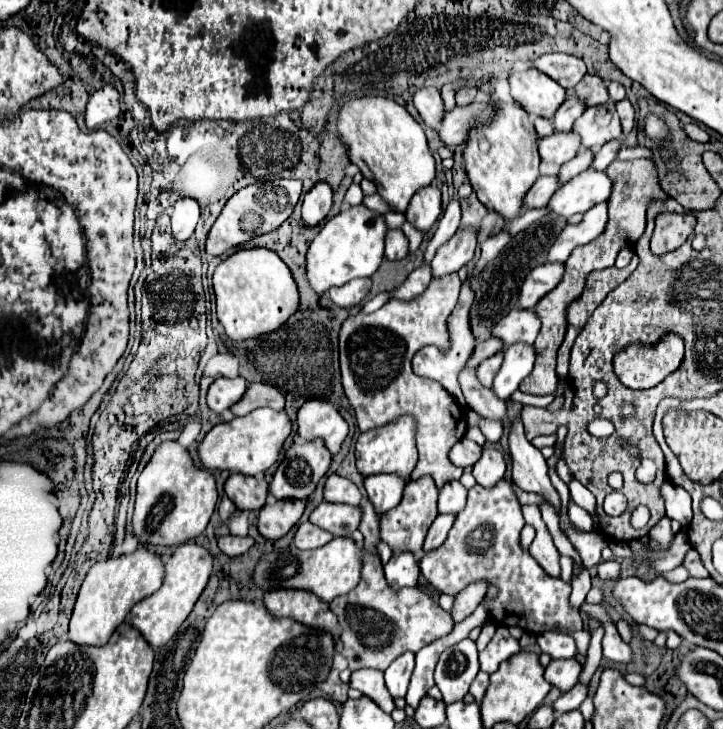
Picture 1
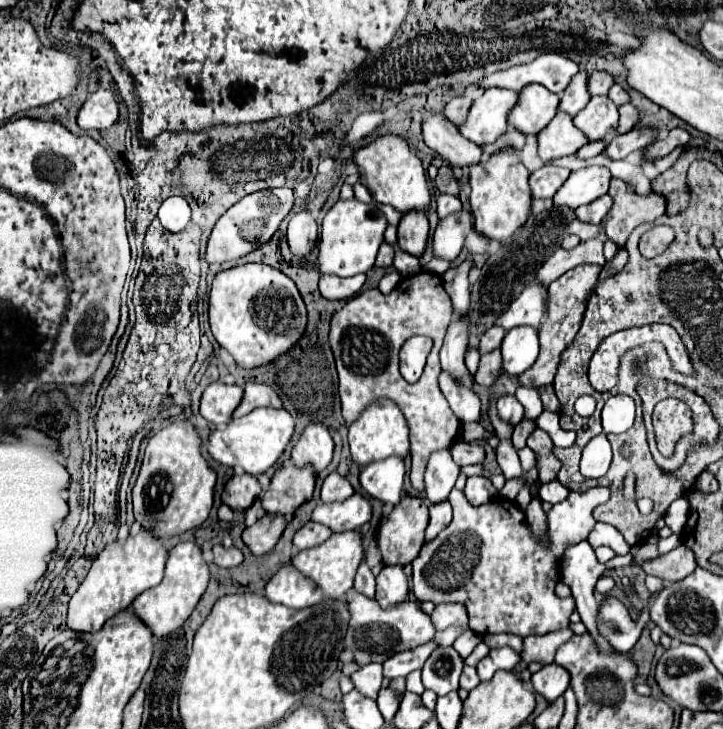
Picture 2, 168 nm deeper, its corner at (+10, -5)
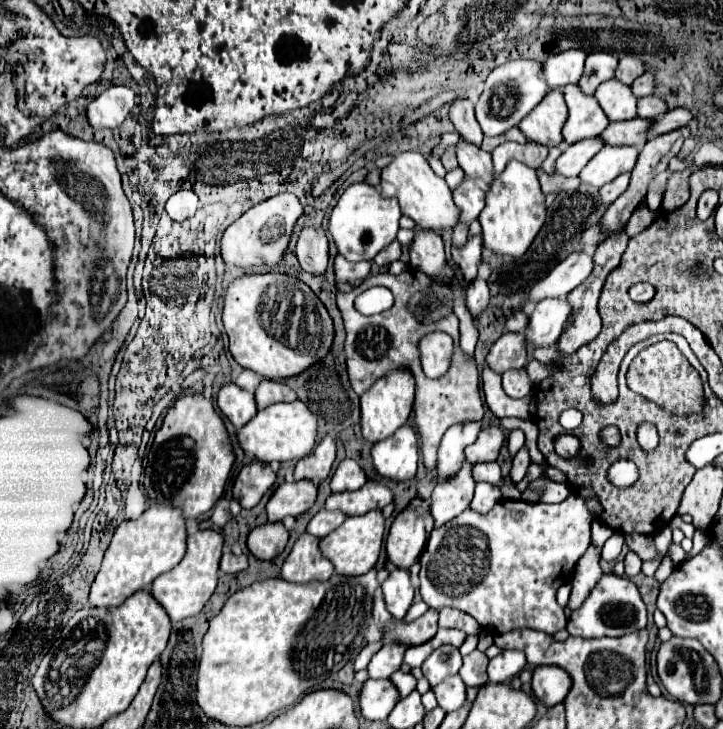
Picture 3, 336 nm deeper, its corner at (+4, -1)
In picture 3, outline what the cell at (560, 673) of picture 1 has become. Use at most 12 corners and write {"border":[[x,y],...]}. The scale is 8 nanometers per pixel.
{"border":[[535,667],[531,689],[545,707],[563,703],[571,677]]}

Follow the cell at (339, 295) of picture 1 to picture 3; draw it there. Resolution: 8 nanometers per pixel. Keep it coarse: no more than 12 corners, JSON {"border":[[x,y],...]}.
{"border":[[335,257],[337,281],[353,283],[367,277],[369,261],[347,261]]}

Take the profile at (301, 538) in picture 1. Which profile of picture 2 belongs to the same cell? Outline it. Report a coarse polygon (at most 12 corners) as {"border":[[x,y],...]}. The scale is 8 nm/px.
{"border":[[305,523],[293,537],[293,549],[303,551],[331,537],[327,527]]}

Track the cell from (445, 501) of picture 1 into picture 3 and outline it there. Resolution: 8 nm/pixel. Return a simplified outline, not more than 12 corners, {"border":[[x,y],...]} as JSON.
{"border":[[481,421],[455,423],[439,445],[439,477],[463,463],[463,449],[477,441]]}

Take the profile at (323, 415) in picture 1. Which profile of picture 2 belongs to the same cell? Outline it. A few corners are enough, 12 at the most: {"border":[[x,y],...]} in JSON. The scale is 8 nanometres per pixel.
{"border":[[307,423],[293,447],[295,465],[319,473],[331,463],[333,439],[325,425]]}

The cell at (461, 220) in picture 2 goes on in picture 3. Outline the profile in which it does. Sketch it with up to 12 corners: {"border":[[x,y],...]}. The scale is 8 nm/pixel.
{"border":[[473,179],[453,191],[461,221],[471,223],[485,207],[485,191]]}

